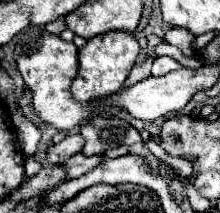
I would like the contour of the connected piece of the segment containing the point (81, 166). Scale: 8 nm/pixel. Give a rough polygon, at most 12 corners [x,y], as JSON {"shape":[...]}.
{"shape":[[75,154],[65,162],[67,178],[77,178],[103,162],[102,154]]}

